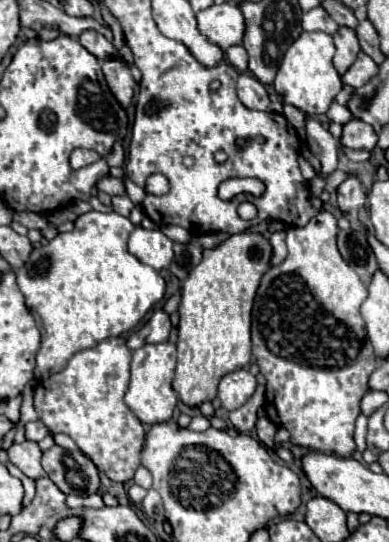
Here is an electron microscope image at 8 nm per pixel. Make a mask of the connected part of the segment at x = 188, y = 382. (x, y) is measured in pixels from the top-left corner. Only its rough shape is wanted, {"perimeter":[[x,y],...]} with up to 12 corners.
{"perimeter":[[272,244],[204,250],[182,284],[174,390],[188,406],[250,364]]}

